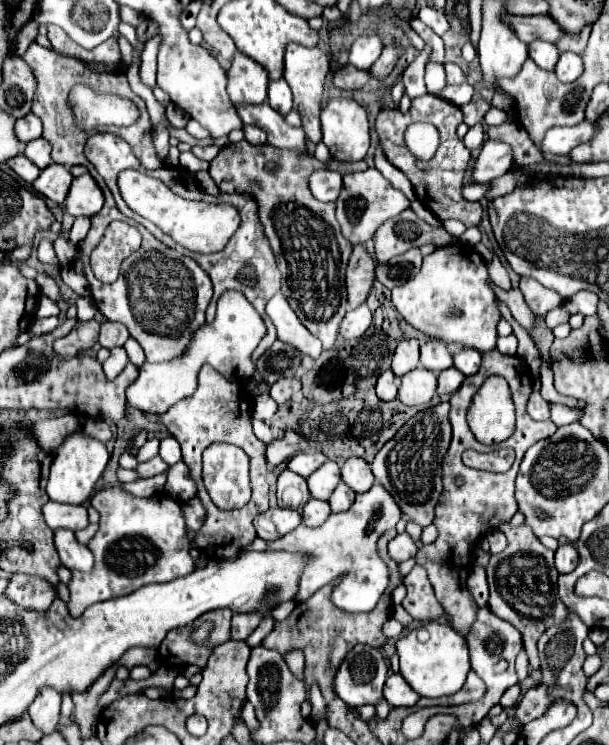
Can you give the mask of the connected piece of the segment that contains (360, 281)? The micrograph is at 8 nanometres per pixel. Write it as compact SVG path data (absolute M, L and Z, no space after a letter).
M354 246L354 252L346 268L346 290L350 308L356 308L366 302L372 282L374 282L374 260L362 246Z

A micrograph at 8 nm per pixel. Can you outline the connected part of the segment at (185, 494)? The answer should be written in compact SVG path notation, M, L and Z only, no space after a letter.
M178 462L174 466L168 468L168 480L164 490L174 496L174 500L184 502L184 500L192 500L196 496L196 484L188 472L188 466L184 462Z

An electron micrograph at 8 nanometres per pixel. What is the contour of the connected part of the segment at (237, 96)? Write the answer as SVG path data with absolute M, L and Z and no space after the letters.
M242 52L234 54L232 66L226 72L226 76L228 76L228 94L234 104L240 102L260 104L268 98L266 70L248 56L242 56Z

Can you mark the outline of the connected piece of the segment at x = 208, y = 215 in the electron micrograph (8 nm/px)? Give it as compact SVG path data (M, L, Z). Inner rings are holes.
M124 170L118 176L118 188L130 210L140 214L142 218L154 222L160 230L170 234L184 248L198 254L212 254L226 246L230 236L240 226L238 210L230 204L208 204L208 202L190 202L186 198L176 196L168 186L160 180L150 178L138 170Z

